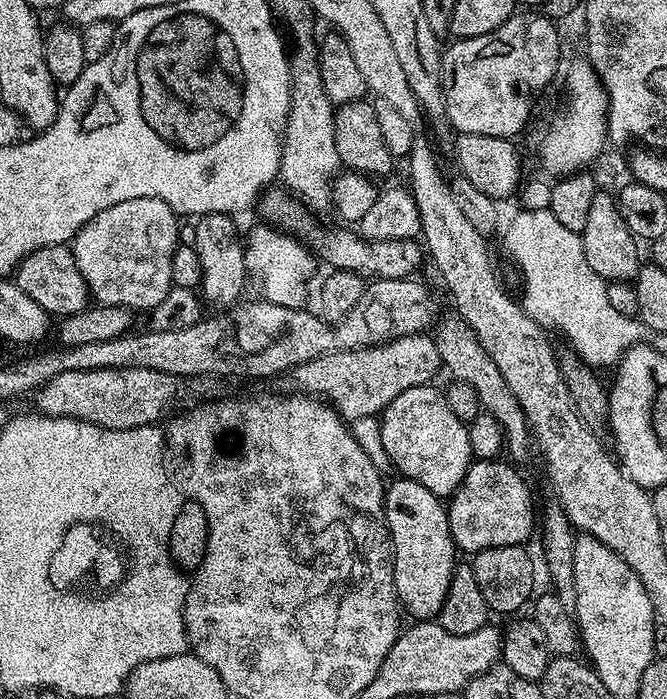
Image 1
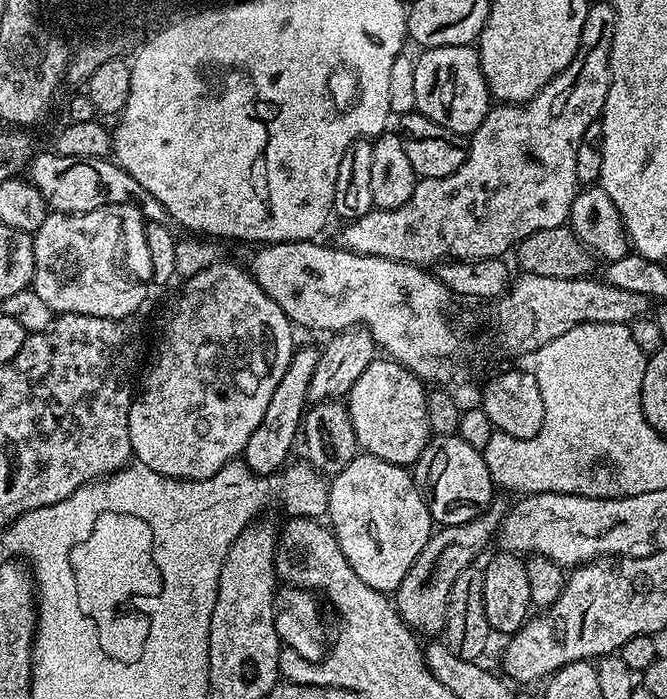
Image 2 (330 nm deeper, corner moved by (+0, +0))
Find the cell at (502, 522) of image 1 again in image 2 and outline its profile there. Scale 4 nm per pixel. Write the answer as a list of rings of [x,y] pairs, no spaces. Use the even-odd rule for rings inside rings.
[[[459,434],[432,436],[416,459],[414,479],[424,496],[428,512],[440,526],[470,523],[482,515],[494,499],[494,485],[483,451],[470,446],[470,442],[462,442]]]

